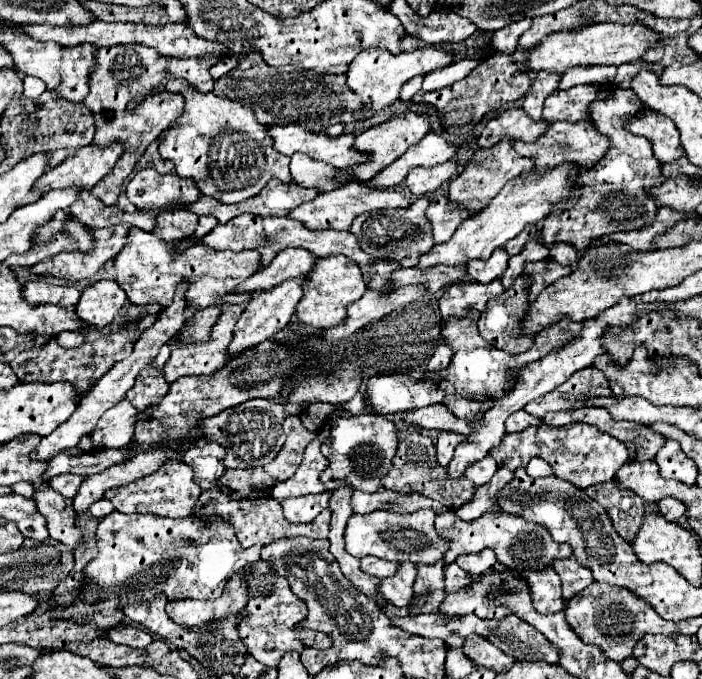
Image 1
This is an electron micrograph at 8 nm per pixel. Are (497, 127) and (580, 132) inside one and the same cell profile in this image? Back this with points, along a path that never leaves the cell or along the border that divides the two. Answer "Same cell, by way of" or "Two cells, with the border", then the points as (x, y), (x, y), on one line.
Two cells, with the border (515, 141), (522, 141), (523, 143), (535, 142), (542, 136), (549, 125)

